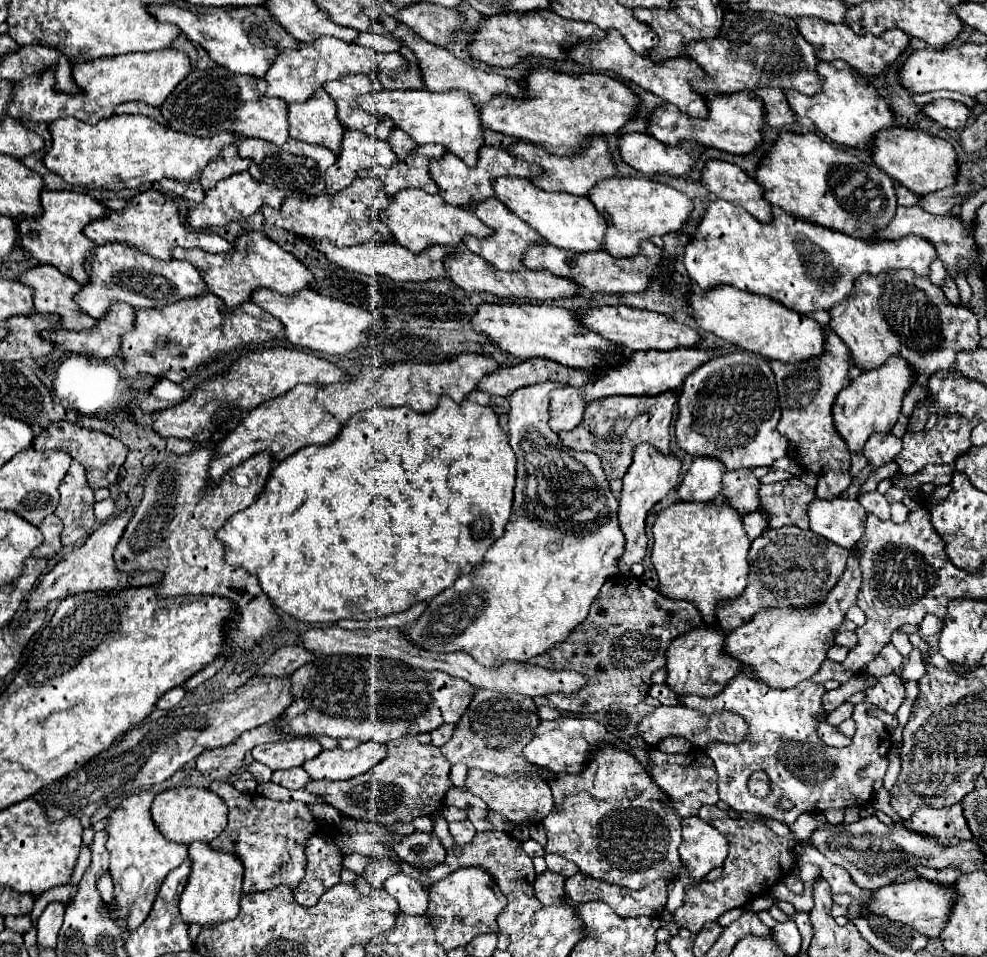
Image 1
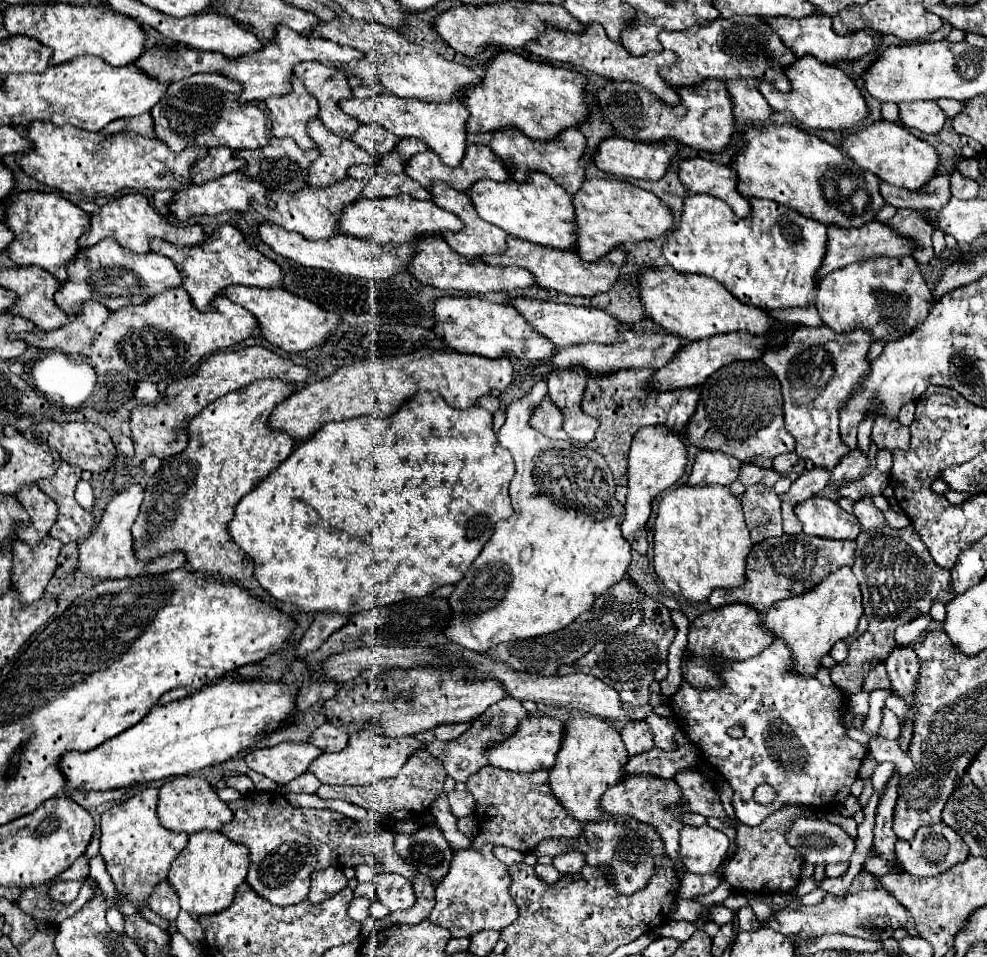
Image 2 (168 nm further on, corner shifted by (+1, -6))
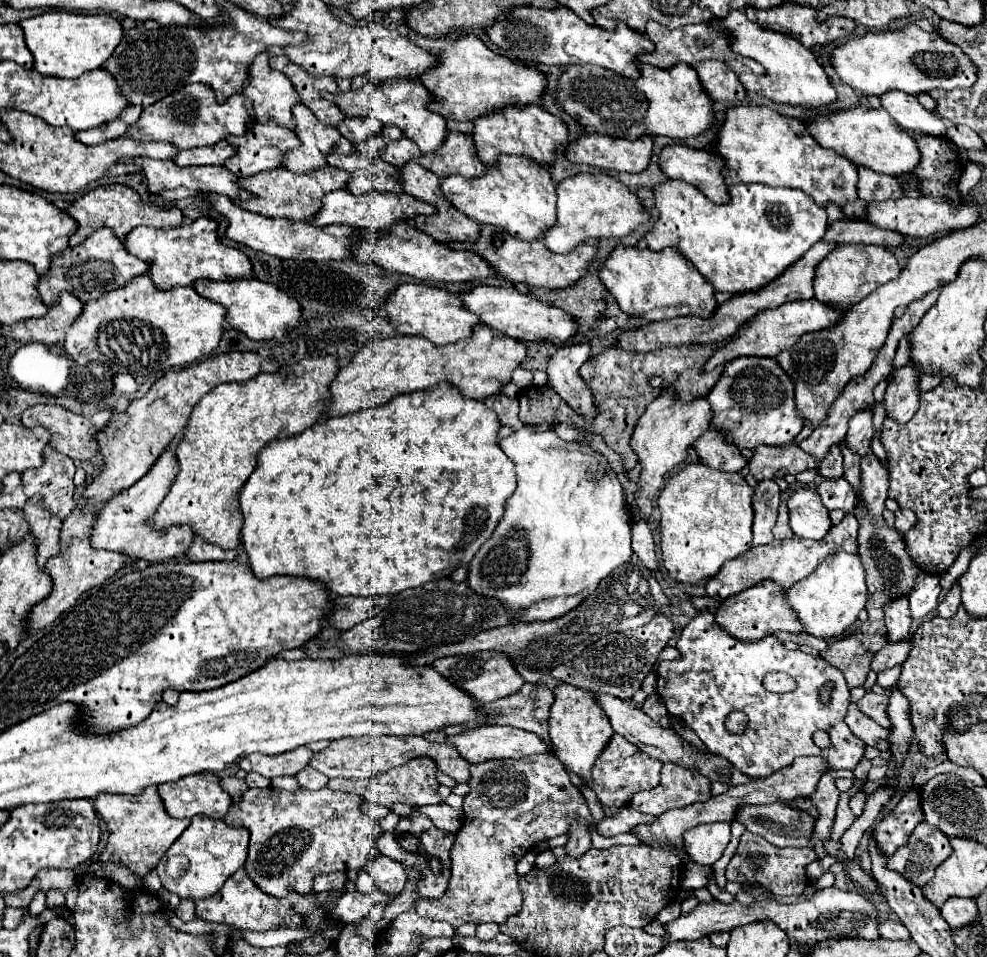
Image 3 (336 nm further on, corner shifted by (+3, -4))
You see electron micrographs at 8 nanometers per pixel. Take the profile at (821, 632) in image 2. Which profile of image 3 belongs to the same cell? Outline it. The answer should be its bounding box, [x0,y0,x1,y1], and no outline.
[786,551,866,637]

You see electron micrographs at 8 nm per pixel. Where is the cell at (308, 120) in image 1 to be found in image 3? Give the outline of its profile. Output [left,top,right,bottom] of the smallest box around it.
[242,53,300,131]

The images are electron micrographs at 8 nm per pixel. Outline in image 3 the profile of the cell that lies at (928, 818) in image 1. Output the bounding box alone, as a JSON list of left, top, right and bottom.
[886,823,952,887]

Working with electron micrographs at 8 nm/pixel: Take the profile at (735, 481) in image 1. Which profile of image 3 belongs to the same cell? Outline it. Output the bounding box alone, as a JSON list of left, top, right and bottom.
[750,443,818,481]

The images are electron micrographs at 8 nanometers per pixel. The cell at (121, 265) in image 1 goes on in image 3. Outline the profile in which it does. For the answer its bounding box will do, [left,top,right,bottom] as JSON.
[36,227,150,307]

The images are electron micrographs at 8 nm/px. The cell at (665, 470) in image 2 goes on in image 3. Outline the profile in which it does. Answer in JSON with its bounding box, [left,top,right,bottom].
[630,387,714,517]

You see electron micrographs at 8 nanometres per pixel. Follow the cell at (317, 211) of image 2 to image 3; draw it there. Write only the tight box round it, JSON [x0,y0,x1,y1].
[234,165,348,221]

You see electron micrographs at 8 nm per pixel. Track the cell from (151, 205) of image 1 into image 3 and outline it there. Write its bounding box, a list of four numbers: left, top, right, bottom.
[66,183,182,245]

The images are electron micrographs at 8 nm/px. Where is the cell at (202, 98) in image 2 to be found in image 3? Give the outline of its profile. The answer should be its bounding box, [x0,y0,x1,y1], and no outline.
[126,85,252,151]

